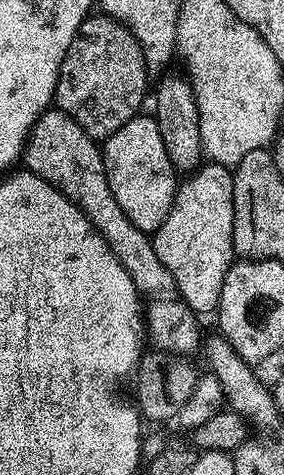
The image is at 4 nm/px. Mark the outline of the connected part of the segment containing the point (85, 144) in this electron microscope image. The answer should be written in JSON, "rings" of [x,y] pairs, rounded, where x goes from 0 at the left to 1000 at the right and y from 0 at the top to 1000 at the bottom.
{"rings":[[[201,223],[148,238],[144,248],[113,265],[106,284],[92,288],[85,345],[102,360],[155,375],[155,383],[211,400],[211,408],[225,408],[299,446],[317,474],[359,495],[423,560],[437,560],[451,585],[465,585],[465,594],[486,604],[489,617],[521,619],[528,627],[570,627],[616,613],[606,577],[592,577],[592,560],[577,560],[563,543],[549,543],[532,499],[465,476],[437,442],[423,442],[408,417],[394,417],[349,297],[296,282],[289,267],[250,244],[225,240]]]}

